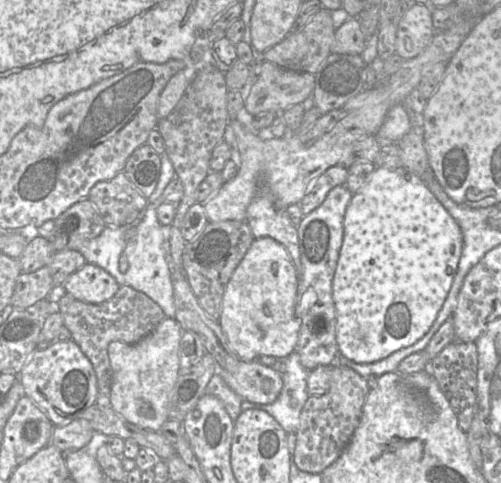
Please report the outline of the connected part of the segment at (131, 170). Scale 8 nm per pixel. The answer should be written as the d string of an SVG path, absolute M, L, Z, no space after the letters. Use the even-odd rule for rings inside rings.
M146 143L128 158L124 172L139 192L149 198L160 178L161 155Z

